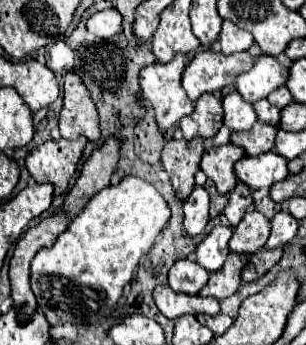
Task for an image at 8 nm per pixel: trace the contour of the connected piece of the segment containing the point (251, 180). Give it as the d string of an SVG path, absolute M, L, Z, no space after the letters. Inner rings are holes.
M271 150L253 158L243 156L235 164L235 174L251 190L261 190L261 188L271 188L271 184L275 182L285 180L289 170L287 170L287 160Z

